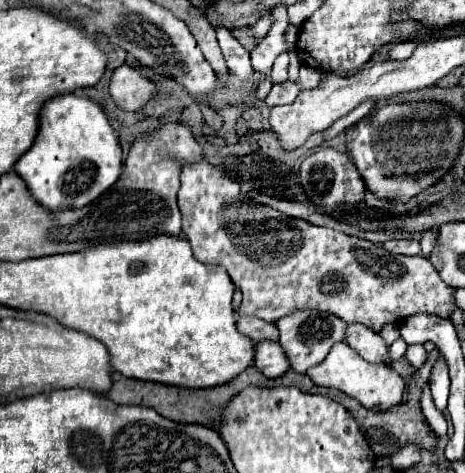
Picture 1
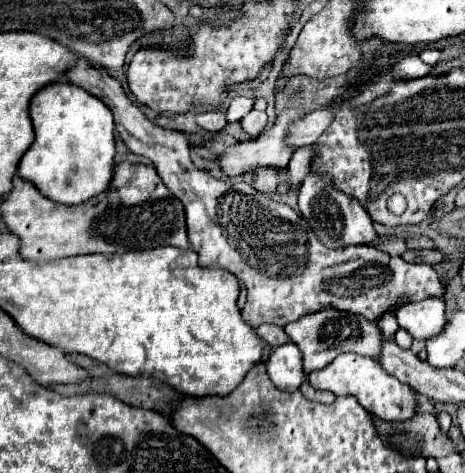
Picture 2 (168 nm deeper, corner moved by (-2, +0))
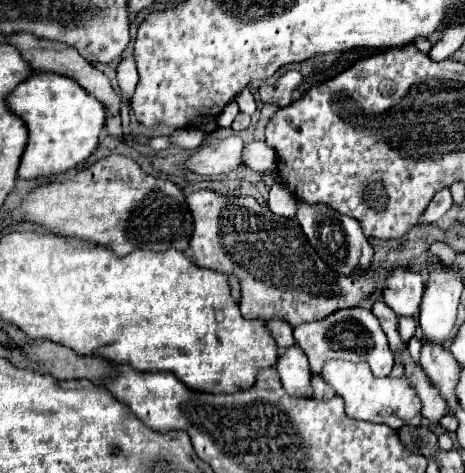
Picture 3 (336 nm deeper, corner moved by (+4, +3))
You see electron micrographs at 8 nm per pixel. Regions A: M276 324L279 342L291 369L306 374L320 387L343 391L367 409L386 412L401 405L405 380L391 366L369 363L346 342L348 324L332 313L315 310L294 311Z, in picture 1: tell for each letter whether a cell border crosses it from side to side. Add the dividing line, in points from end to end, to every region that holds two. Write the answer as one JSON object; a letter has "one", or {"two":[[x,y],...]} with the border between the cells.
{"A":{"two":[[345,342],[337,342],[327,355],[306,373]]}}

